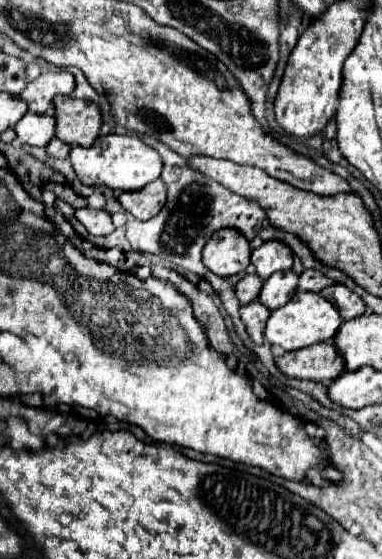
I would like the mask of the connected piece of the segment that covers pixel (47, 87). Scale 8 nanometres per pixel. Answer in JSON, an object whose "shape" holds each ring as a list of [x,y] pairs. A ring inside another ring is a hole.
{"shape":[[[67,71],[43,73],[37,79],[29,81],[29,85],[17,95],[21,101],[27,103],[29,113],[53,113],[53,97],[55,95],[71,95],[75,89],[75,79]]]}

